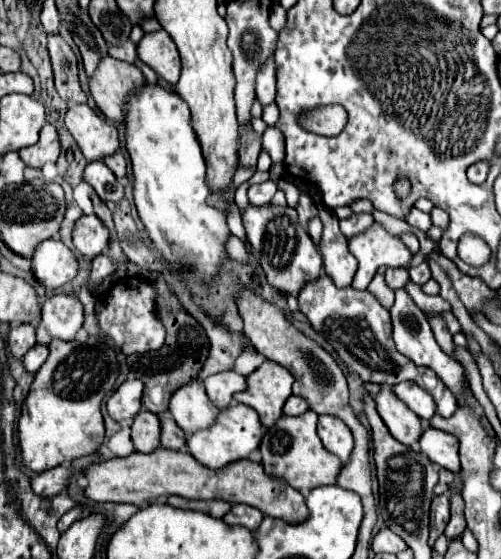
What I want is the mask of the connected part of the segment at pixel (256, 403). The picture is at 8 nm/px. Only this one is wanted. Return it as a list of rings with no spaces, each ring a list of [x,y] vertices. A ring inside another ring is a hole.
[[[264,361],[254,373],[246,377],[248,387],[242,393],[236,393],[234,399],[252,407],[260,415],[264,427],[272,427],[282,415],[286,399],[292,395],[294,377],[282,365]]]

